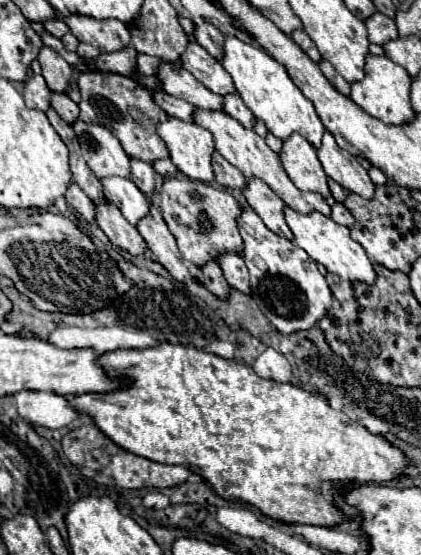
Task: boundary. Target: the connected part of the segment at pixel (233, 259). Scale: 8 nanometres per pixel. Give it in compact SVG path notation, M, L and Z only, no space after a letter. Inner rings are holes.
M226 251L224 255L220 255L220 267L222 267L222 273L230 287L234 287L242 293L250 293L248 269L236 251Z

